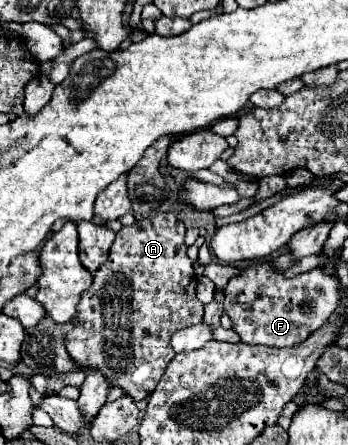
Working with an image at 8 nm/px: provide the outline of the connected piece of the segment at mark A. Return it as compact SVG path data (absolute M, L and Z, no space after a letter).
M166 211L166 213L158 213L156 217L152 219L138 219L134 225L130 227L122 227L118 233L116 233L116 239L110 247L110 255L108 255L108 261L94 273L94 283L92 287L84 293L82 301L80 301L80 313L78 313L78 319L76 319L76 329L70 331L66 335L66 349L70 353L70 357L80 363L82 367L88 367L88 369L104 369L104 373L108 373L108 377L114 379L114 385L126 389L128 395L134 397L134 401L140 401L144 397L148 397L154 387L158 385L158 381L162 379L168 363L174 359L174 349L170 347L170 337L180 331L180 329L186 329L186 327L192 327L196 323L202 321L202 315L204 315L204 305L198 301L196 297L196 273L194 273L194 267L192 267L192 261L188 257L188 245L184 243L184 233L186 233L186 227L180 219L176 219L174 213Z

